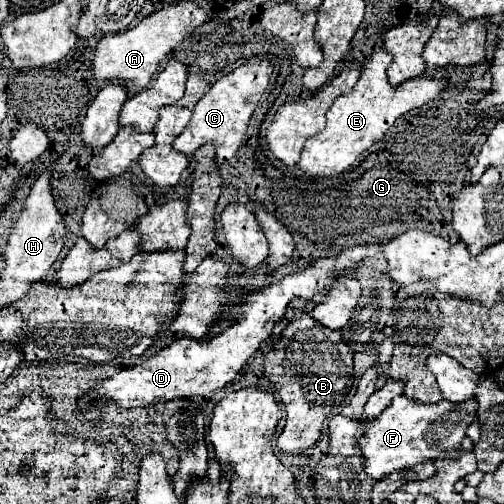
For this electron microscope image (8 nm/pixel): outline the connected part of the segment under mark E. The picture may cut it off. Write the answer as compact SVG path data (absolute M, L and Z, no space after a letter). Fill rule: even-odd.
M378 49L366 67L362 69L362 75L354 89L334 101L330 111L326 113L326 127L310 137L302 149L302 157L298 163L298 169L304 174L316 175L316 177L330 177L330 175L340 175L344 173L360 153L370 149L376 141L382 139L382 135L390 129L390 125L404 113L422 107L430 99L438 97L448 81L444 79L415 77L406 81L404 85L390 87L386 79L386 67L390 65L392 55L386 53L384 49Z

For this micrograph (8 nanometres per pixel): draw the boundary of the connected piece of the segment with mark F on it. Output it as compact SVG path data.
M406 395L396 397L390 403L390 409L384 409L380 413L380 417L376 417L374 423L366 427L366 433L360 439L360 449L362 449L362 455L366 459L366 473L372 479L382 479L384 475L390 475L392 471L398 471L402 467L418 467L426 461L438 459L440 455L448 455L450 459L454 455L460 455L462 453L460 443L466 437L466 429L476 421L476 417L478 417L476 397L472 397L470 401L462 401L462 405L454 405L452 401L446 401L446 399L442 399L434 405L424 405L416 399L408 399Z

